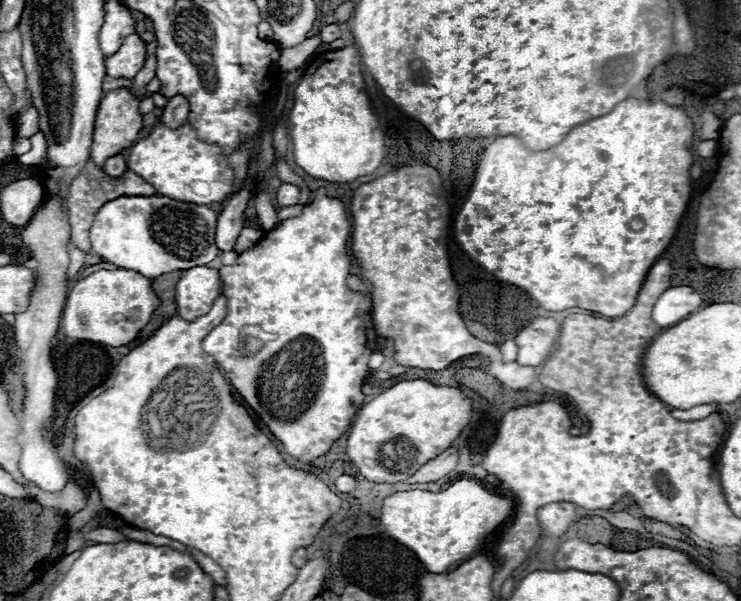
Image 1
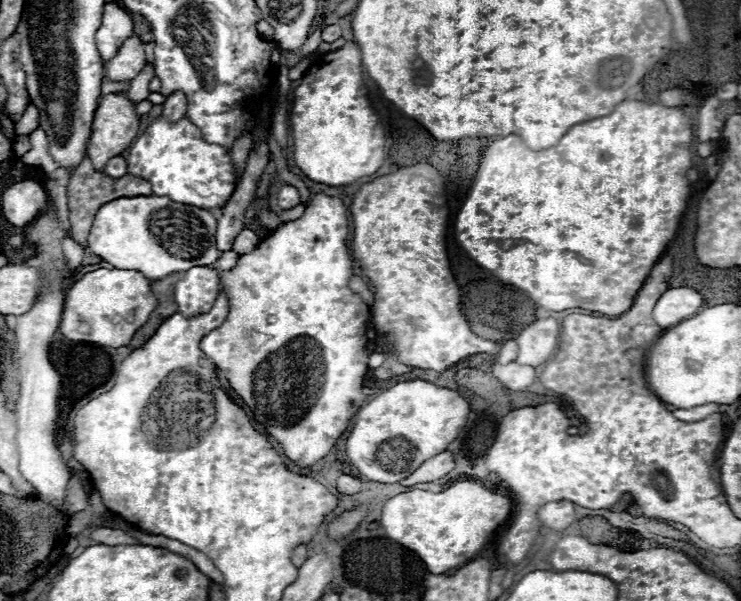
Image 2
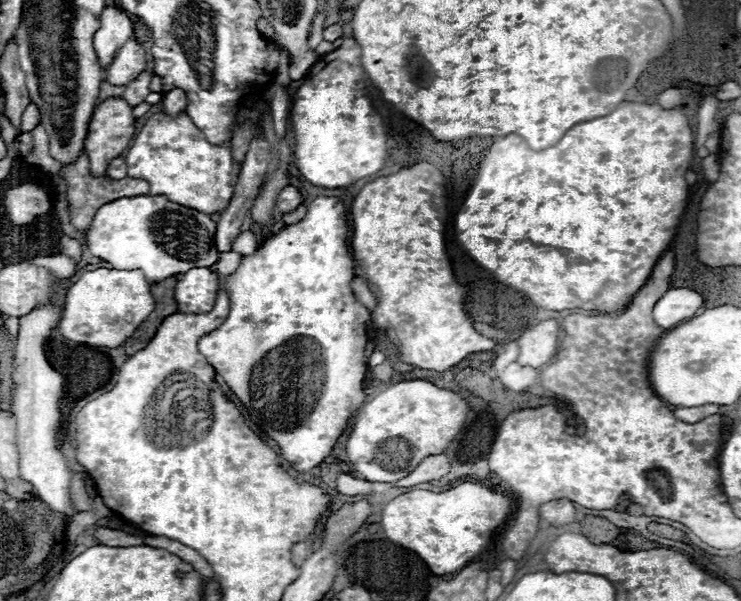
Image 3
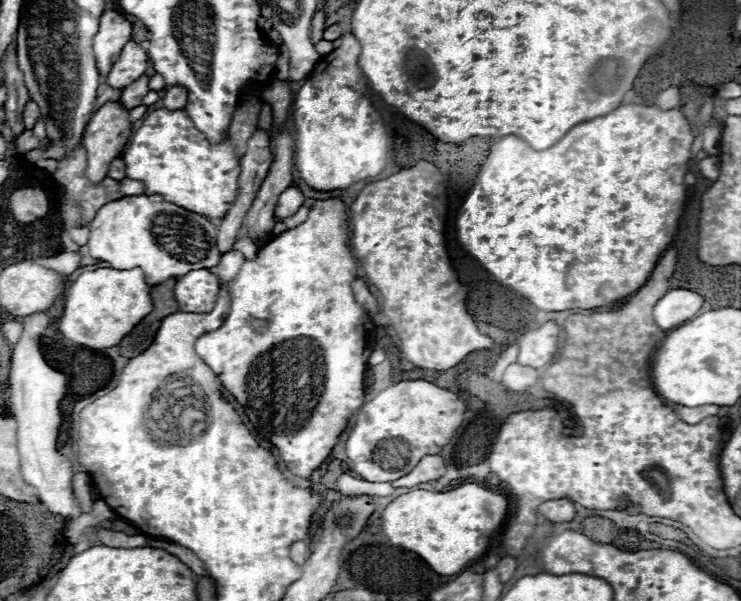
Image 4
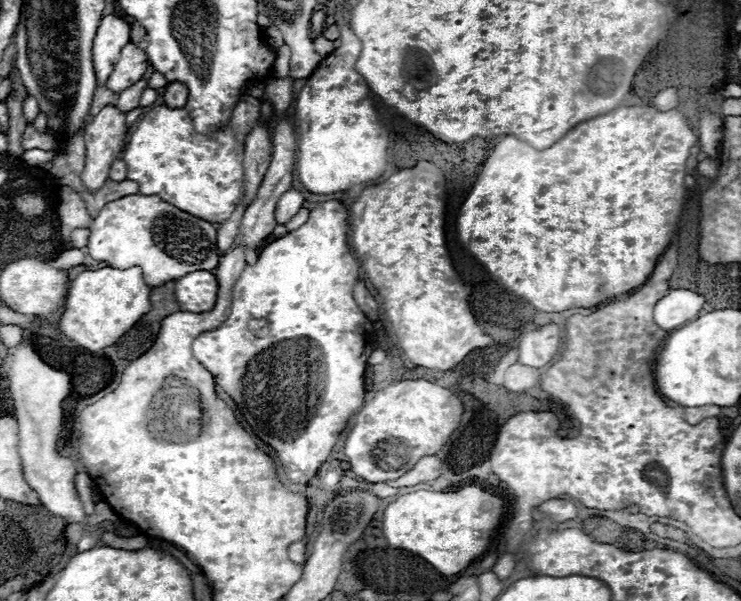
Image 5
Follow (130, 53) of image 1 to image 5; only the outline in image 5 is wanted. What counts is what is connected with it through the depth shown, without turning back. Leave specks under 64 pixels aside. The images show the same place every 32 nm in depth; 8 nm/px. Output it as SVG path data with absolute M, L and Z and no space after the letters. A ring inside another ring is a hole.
M128 42L122 52L120 52L120 60L114 66L114 72L110 74L106 86L114 92L120 94L122 90L130 88L132 84L136 84L148 70L148 58L144 54L142 48L134 46L132 42Z

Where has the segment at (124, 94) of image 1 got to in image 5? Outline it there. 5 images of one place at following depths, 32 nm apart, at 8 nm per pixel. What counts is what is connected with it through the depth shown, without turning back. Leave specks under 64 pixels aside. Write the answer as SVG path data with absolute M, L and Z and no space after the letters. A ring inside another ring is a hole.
M106 106L92 118L84 130L86 142L86 162L80 180L88 192L98 192L108 180L110 166L118 160L126 142L126 114L114 106Z

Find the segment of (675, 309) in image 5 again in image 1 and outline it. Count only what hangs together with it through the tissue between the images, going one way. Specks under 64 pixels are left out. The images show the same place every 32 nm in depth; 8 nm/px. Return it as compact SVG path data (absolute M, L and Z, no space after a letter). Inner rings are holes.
M690 286L668 288L654 304L652 318L660 328L670 328L680 320L684 320L686 316L694 314L700 306L702 306L702 296Z

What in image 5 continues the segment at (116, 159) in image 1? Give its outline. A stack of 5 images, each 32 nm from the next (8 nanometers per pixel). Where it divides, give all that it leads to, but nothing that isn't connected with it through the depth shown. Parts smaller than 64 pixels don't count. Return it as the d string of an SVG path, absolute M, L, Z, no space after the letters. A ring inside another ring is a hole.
M116 160L110 168L110 180L122 182L122 180L126 180L126 176L128 176L128 168L126 168L124 160Z

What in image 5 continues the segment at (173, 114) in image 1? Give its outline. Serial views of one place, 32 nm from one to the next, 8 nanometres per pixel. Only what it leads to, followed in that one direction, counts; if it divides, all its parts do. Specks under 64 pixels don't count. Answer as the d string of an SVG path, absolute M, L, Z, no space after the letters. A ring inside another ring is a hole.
M172 82L166 86L166 92L164 92L164 102L172 108L184 108L186 106L186 100L188 100L188 88L186 84L182 82Z

